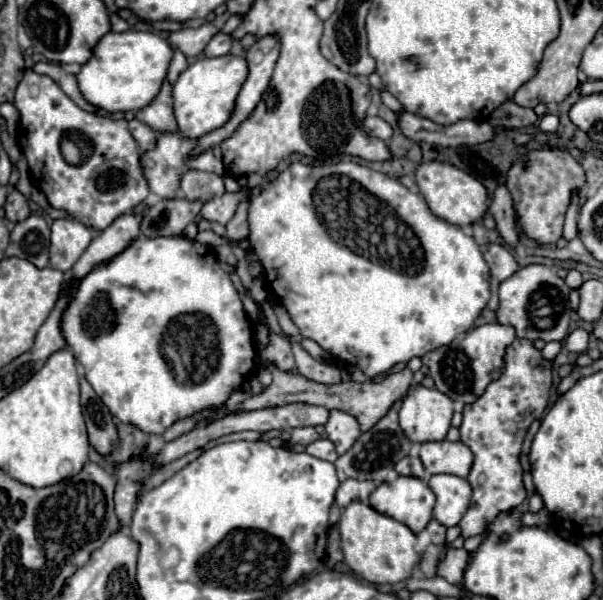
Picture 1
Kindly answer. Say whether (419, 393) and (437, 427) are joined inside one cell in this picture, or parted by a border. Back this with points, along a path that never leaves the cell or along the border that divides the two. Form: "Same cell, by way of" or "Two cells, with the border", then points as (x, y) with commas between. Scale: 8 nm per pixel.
Same cell, by way of (435, 412)

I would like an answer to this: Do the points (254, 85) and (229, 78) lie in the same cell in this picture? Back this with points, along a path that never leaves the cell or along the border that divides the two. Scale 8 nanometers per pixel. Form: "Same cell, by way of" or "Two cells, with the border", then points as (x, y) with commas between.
Two cells, with the border (196, 141), (201, 136), (221, 128), (231, 117), (237, 96), (248, 76), (248, 64), (244, 56)

